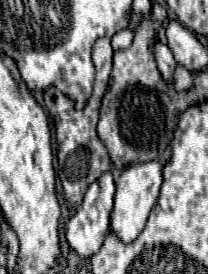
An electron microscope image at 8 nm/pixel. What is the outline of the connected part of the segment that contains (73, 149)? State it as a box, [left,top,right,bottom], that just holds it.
[43,38,113,204]

